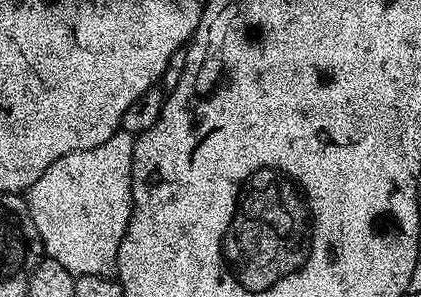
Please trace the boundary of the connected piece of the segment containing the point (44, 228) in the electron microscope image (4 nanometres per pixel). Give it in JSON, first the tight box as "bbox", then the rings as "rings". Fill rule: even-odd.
{"bbox":[26,131,135,277],"rings":[[[121,131],[98,147],[62,155],[26,191],[30,219],[38,227],[46,256],[77,277],[106,277],[116,272],[118,247],[122,247],[122,235],[126,235],[132,214],[135,142],[133,134]]]}

